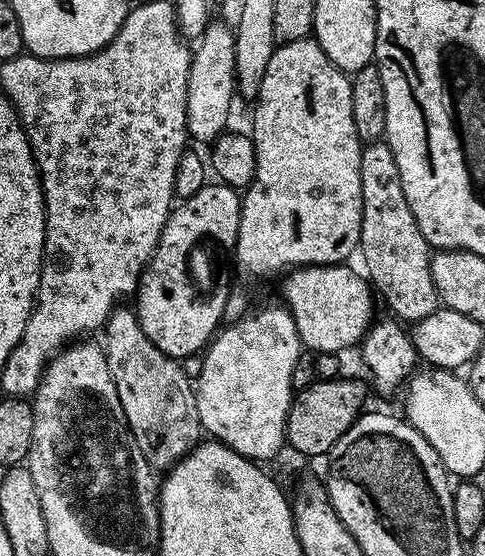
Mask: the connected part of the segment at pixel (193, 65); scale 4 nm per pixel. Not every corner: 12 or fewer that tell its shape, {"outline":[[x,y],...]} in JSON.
{"outline":[[213,19],[193,49],[187,133],[205,144],[236,100],[235,36]]}

